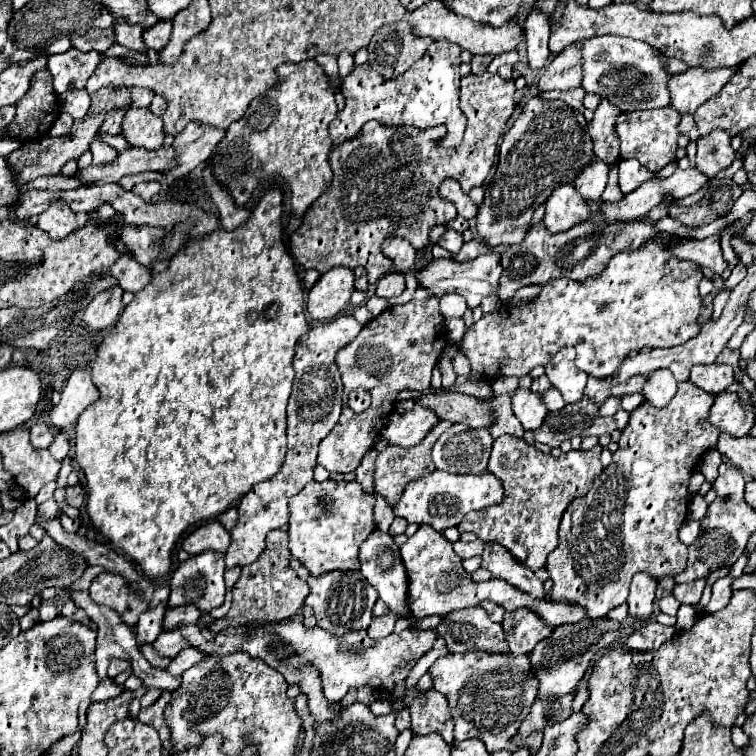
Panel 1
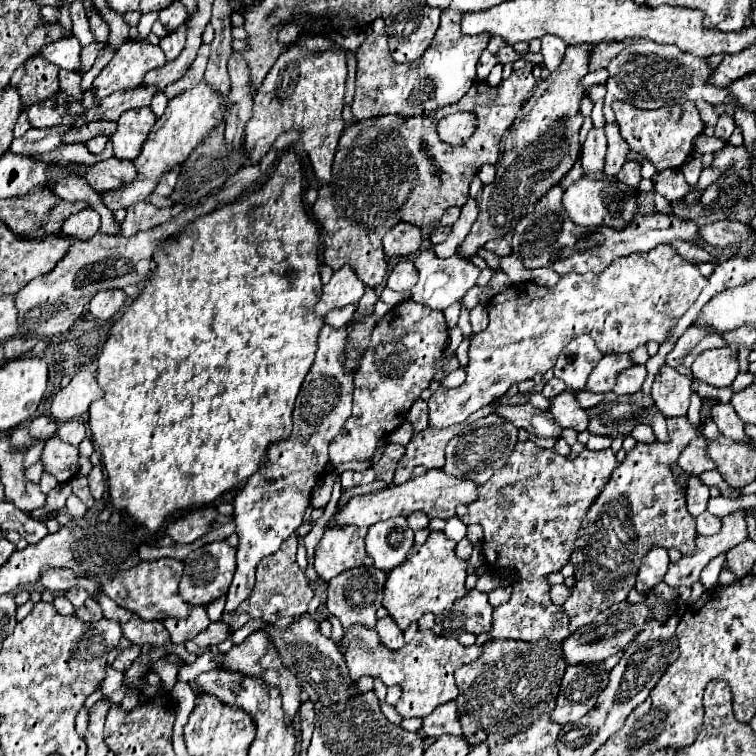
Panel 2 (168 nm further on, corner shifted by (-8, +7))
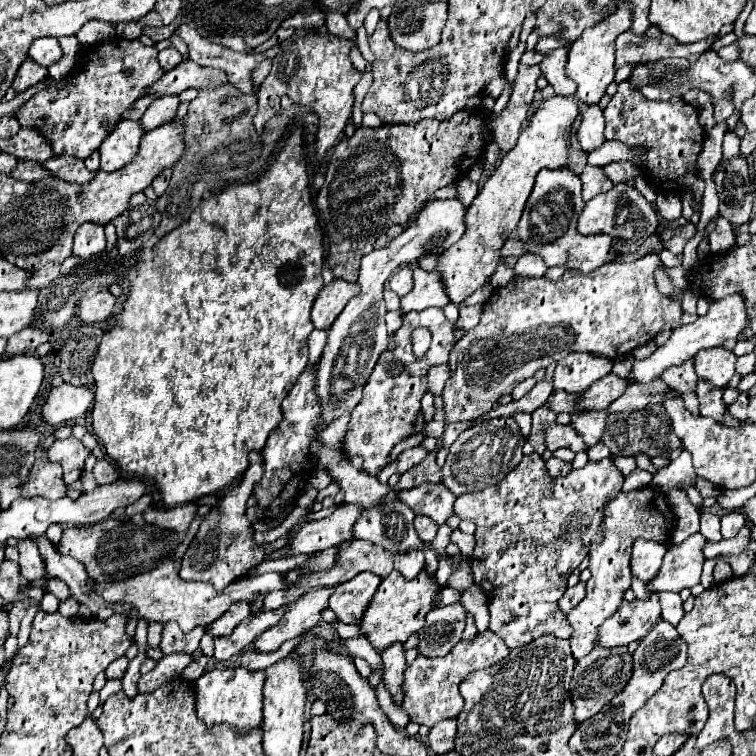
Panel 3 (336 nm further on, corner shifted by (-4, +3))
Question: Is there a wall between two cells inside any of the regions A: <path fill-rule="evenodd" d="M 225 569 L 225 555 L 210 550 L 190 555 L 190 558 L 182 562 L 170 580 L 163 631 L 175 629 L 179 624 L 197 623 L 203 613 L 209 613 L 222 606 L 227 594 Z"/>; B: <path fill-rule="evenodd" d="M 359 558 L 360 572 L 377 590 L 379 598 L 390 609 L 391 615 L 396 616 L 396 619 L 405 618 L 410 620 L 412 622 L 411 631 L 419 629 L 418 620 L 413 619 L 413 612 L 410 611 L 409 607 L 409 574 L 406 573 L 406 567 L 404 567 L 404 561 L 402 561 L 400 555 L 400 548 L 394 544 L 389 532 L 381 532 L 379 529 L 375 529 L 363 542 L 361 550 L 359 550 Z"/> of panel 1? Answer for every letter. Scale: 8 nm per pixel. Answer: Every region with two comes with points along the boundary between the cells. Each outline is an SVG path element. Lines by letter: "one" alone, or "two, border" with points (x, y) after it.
A: two, border (167, 607), (192, 603), (203, 612)
B: one

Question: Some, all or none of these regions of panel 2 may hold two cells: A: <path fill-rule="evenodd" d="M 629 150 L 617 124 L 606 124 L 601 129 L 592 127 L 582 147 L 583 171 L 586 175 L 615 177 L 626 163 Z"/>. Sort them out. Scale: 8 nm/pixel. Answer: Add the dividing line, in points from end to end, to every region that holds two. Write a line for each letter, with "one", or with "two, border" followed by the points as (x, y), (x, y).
A: two, border (604, 127), (606, 153), (604, 166), (601, 170), (602, 175)

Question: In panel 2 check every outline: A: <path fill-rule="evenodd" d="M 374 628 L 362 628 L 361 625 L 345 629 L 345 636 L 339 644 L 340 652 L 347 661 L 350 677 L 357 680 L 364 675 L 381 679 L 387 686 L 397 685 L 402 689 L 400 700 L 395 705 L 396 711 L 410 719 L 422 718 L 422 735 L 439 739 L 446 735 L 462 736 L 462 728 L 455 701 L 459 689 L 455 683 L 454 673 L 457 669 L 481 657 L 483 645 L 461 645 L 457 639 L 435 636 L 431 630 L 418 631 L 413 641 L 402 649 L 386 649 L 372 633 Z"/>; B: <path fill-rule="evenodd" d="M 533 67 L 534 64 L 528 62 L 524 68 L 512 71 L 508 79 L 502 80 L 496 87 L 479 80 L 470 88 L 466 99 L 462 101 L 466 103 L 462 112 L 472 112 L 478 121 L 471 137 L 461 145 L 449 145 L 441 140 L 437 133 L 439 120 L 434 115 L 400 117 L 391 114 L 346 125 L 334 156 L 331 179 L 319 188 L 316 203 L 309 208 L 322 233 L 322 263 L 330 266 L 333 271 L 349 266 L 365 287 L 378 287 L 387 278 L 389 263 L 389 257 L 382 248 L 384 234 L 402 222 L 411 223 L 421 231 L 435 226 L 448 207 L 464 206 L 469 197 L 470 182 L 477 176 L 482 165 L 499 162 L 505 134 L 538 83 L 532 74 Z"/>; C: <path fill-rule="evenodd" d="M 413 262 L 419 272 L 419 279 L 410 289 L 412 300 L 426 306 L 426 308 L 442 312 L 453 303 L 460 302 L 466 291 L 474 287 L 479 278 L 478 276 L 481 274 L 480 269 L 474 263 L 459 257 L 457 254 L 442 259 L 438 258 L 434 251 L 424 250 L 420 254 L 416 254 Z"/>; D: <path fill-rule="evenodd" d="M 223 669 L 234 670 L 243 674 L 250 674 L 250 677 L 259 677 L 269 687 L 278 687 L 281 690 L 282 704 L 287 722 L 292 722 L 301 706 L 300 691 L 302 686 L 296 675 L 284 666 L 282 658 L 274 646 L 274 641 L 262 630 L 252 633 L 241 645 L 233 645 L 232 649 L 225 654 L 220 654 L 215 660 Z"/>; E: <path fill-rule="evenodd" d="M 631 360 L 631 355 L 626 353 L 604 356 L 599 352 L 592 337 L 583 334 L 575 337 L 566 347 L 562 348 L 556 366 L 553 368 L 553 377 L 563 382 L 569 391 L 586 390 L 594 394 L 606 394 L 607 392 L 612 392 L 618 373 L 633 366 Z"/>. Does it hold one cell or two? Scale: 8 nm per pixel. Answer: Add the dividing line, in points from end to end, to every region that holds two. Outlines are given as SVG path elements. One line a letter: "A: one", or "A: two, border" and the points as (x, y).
A: two, border (454, 701), (451, 700), (440, 704), (423, 719)
B: one
C: one
D: one
E: two, border (605, 356), (589, 373), (587, 381), (583, 386), (584, 389)

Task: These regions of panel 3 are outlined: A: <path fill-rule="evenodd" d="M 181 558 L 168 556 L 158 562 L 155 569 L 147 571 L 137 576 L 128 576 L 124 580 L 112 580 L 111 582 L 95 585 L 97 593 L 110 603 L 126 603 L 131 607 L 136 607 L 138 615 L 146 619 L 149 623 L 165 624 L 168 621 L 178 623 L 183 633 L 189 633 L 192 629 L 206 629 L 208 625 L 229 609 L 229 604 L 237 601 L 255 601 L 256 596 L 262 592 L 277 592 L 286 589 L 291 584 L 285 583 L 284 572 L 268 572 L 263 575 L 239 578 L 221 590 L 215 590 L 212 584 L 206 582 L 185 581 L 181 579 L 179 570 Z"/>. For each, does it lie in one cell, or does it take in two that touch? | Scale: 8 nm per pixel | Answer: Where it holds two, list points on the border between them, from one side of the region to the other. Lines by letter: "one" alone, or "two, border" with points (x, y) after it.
A: one

